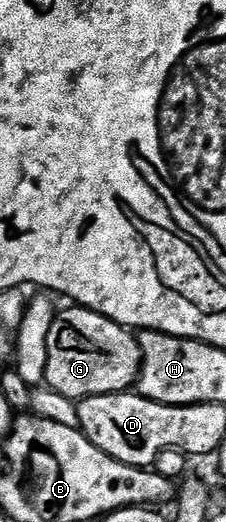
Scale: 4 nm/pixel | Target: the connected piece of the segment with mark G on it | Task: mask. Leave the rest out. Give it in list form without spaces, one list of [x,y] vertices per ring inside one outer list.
[[[67,307],[71,308],[62,309],[49,330],[46,387],[76,402],[87,396],[128,391],[143,367],[136,333],[88,308]]]

